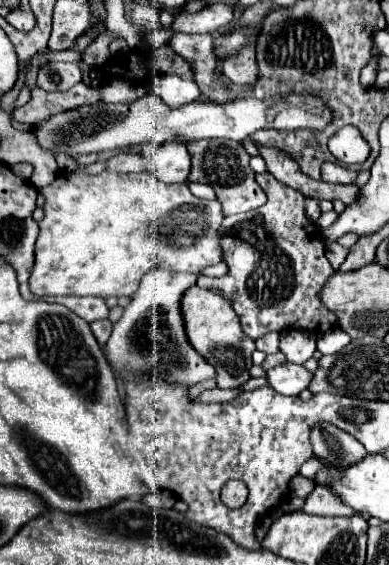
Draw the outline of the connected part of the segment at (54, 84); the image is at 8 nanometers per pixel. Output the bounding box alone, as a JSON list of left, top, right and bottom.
[37,62,83,92]

